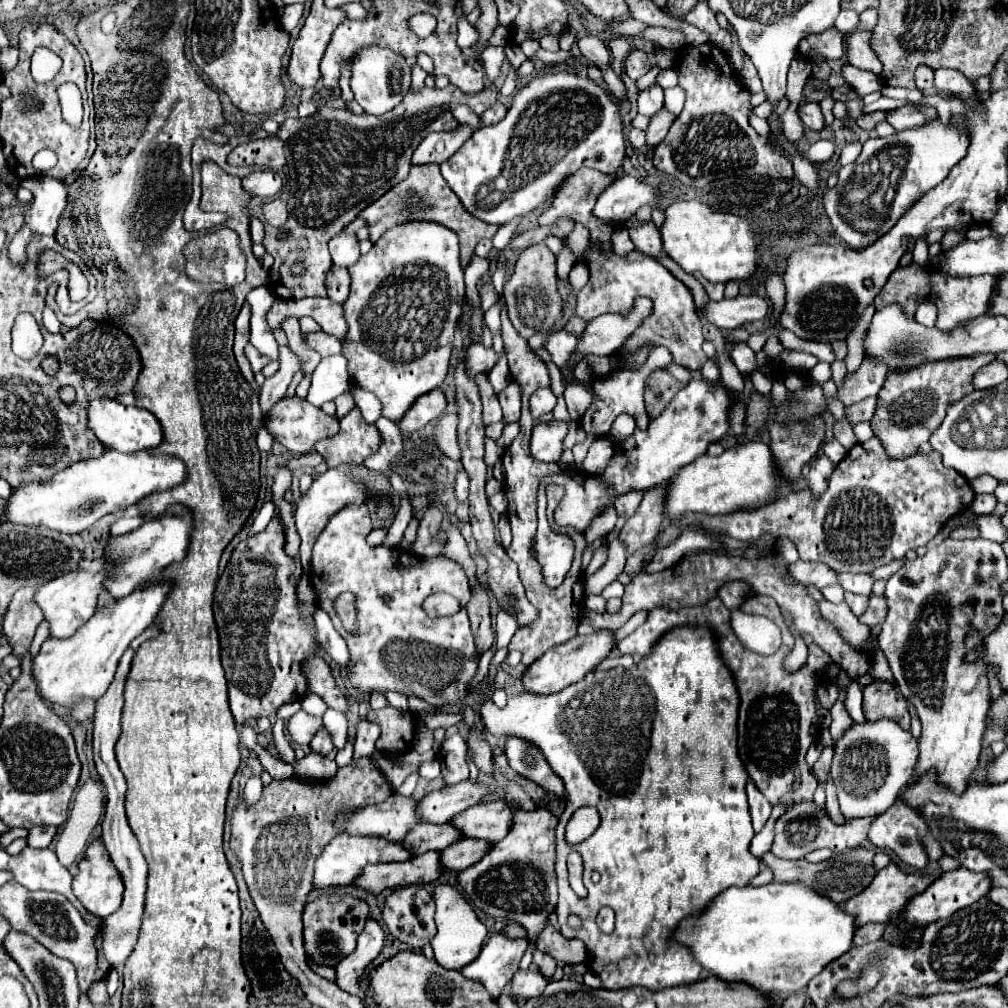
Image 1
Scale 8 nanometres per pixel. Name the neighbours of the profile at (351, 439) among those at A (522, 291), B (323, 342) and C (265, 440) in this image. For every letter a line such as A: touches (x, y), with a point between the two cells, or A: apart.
A: apart
B: apart
C: apart

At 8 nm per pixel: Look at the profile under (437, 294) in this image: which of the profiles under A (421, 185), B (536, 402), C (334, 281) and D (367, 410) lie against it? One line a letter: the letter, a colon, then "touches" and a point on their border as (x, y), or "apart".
A: touches (429, 221)
B: apart
C: touches (349, 285)
D: touches (372, 394)

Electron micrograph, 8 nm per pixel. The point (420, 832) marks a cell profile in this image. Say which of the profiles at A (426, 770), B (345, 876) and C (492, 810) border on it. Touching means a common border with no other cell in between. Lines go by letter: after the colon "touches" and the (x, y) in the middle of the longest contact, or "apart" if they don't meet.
A: apart
B: touches (407, 848)
C: touches (456, 829)

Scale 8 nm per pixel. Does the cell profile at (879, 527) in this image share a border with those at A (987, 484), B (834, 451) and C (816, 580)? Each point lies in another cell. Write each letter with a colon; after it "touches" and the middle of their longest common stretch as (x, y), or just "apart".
A: touches (971, 487)
B: touches (842, 459)
C: touches (822, 562)

